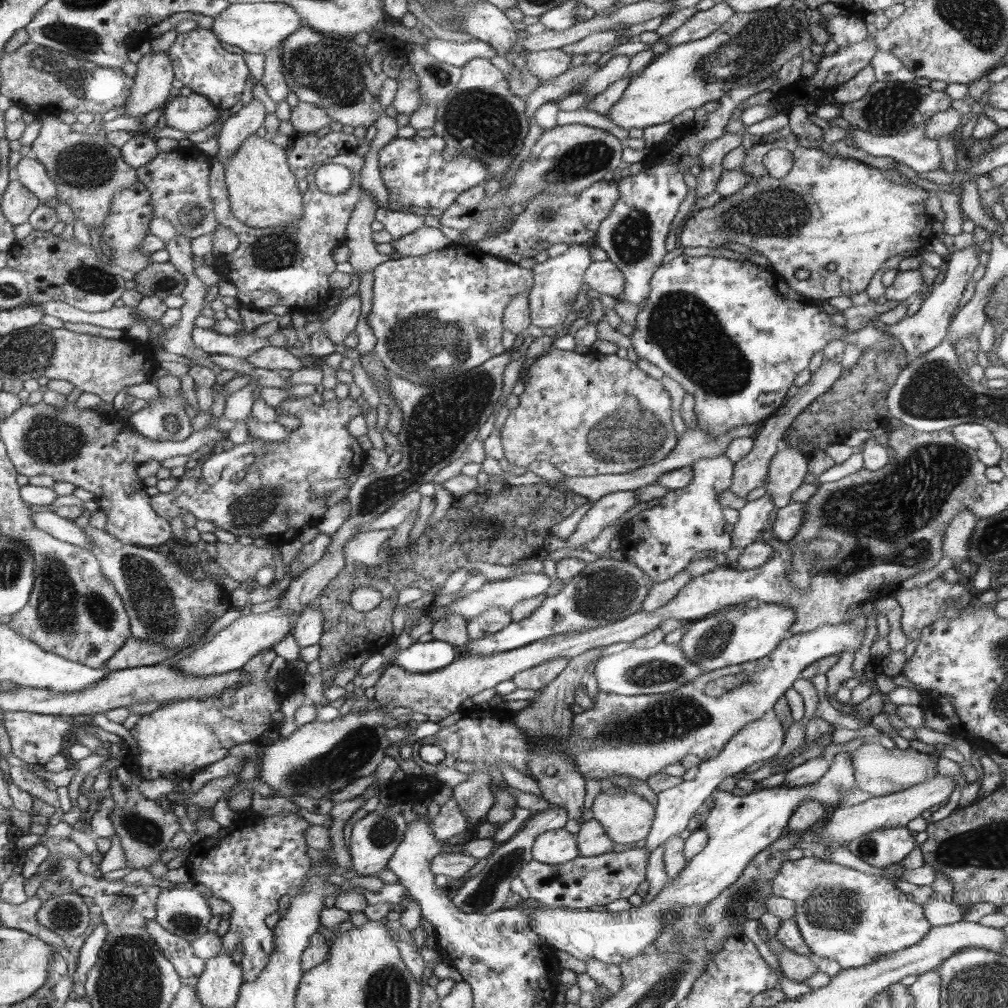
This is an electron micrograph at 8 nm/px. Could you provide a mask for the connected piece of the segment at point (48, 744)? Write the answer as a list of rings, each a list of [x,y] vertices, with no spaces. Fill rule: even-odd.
[[[30,711],[4,712],[5,725],[11,735],[11,753],[29,764],[45,765],[52,756],[60,754],[64,736],[76,728],[74,717],[36,714]]]

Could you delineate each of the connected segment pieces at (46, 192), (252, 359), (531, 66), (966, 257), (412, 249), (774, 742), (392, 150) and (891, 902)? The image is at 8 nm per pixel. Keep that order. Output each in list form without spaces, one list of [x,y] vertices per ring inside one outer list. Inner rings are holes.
[[[31,154],[23,157],[18,166],[11,170],[12,180],[18,180],[22,186],[26,186],[32,194],[40,199],[41,204],[51,206],[51,202],[58,195],[56,182],[50,178],[44,167]]]
[[[264,346],[258,352],[245,358],[256,368],[268,368],[268,370],[300,370],[308,365],[308,361],[293,355],[288,348],[276,346]]]
[[[560,49],[528,53],[522,68],[542,82],[550,81],[556,76],[568,71],[572,55],[565,54]]]
[[[976,225],[972,234],[974,235],[972,245],[968,249],[953,252],[950,256],[950,260],[943,265],[945,269],[944,280],[930,292],[930,296],[924,300],[918,312],[912,314],[912,316],[907,315],[904,319],[895,324],[886,324],[886,326],[884,326],[884,332],[894,336],[899,347],[906,352],[909,359],[913,357],[918,358],[918,356],[930,352],[930,350],[936,348],[936,346],[944,340],[944,337],[947,336],[952,312],[954,312],[956,306],[960,304],[968,281],[972,278],[978,265],[980,265],[977,249],[985,240],[991,238],[992,232],[986,230],[986,228],[982,228],[982,226]]]
[[[424,225],[414,230],[412,234],[406,234],[398,240],[393,240],[391,244],[394,247],[394,252],[407,257],[422,256],[440,250],[440,248],[448,248],[455,243],[447,238],[440,229]]]
[[[772,710],[766,713],[761,719],[748,723],[739,730],[738,733],[724,745],[724,749],[711,759],[706,759],[700,764],[700,770],[694,780],[685,780],[680,784],[664,790],[657,794],[655,806],[655,822],[652,825],[648,838],[641,844],[648,852],[652,852],[658,846],[662,846],[672,835],[678,835],[687,828],[692,828],[695,823],[690,818],[700,806],[706,802],[706,798],[712,796],[712,792],[722,782],[722,780],[744,771],[746,767],[753,765],[760,760],[769,760],[771,757],[777,757],[783,744],[784,728],[782,720],[778,718]]]
[[[419,135],[411,139],[396,138],[386,144],[379,153],[380,174],[388,189],[388,210],[400,211],[409,206],[420,208],[438,208],[445,211],[456,202],[458,194],[482,184],[488,178],[487,166],[481,160],[472,160],[470,156],[454,156],[447,159],[446,139],[441,135],[423,138]]]
[[[814,854],[798,860],[784,860],[782,868],[772,878],[772,896],[786,897],[796,904],[794,921],[798,925],[806,945],[813,956],[832,958],[839,962],[842,969],[868,966],[880,959],[880,955],[895,953],[910,948],[922,941],[931,932],[931,922],[924,914],[924,905],[920,905],[896,887],[894,880],[902,878],[904,868],[900,862],[881,868],[888,875],[864,873],[842,864],[825,862]]]

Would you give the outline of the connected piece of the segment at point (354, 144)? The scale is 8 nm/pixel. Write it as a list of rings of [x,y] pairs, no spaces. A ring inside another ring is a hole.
[[[330,131],[320,137],[314,133],[295,134],[286,149],[287,162],[296,176],[303,179],[314,164],[340,154],[354,154],[361,143],[354,134],[345,134],[343,131]]]

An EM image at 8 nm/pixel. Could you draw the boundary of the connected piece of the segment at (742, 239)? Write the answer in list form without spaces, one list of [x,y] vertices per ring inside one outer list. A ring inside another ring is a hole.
[[[785,131],[776,142],[760,142],[746,150],[746,159],[739,167],[752,175],[752,181],[735,194],[722,197],[720,202],[702,208],[692,218],[685,219],[678,230],[678,246],[716,248],[726,242],[738,242],[766,256],[774,271],[800,296],[819,302],[838,302],[866,291],[868,282],[888,258],[906,250],[926,248],[926,244],[934,238],[934,222],[930,222],[924,212],[924,202],[930,193],[916,184],[895,185],[886,178],[882,169],[836,153],[833,156],[829,158],[820,148],[802,148],[798,145],[797,136],[790,131]],[[774,148],[784,148],[792,154],[793,165],[784,178],[774,178],[762,164],[764,156]],[[830,262],[836,264],[832,270],[828,269]],[[797,270],[810,270],[810,277],[798,279],[795,276]]]

